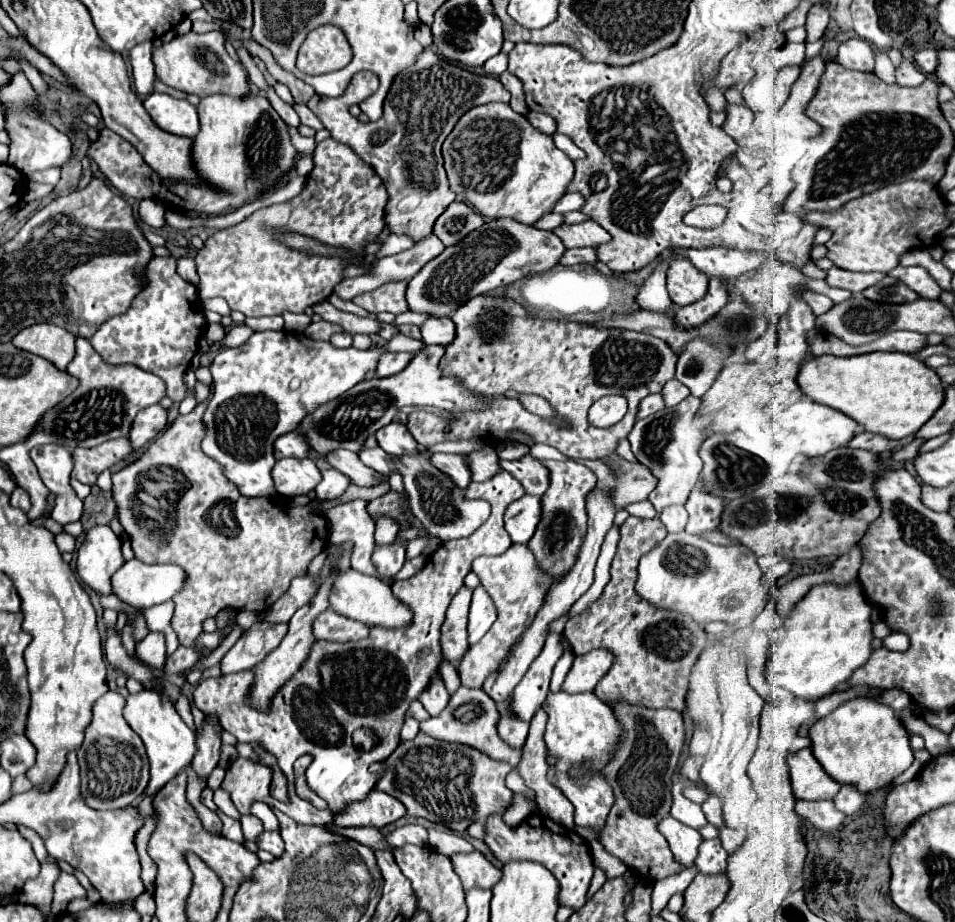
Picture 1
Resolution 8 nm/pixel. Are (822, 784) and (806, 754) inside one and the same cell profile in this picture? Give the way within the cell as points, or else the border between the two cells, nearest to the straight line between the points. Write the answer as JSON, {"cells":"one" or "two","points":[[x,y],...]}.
{"cells":"one","points":[[820,786],[808,779],[806,766]]}

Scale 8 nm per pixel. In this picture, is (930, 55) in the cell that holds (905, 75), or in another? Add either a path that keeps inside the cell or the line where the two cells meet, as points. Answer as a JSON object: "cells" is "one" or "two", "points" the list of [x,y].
{"cells":"two","points":[[912,60],[913,63],[916,63],[919,66],[919,69],[925,75],[927,75],[927,77]]}

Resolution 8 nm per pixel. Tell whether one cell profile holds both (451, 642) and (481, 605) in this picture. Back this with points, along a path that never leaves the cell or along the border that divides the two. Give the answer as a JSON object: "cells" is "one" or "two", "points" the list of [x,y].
{"cells":"two","points":[[471,645],[470,641],[468,640],[468,622],[469,609],[471,606],[473,596],[473,589]]}

